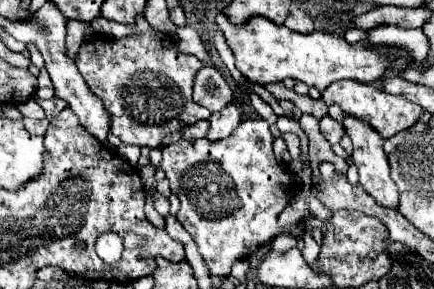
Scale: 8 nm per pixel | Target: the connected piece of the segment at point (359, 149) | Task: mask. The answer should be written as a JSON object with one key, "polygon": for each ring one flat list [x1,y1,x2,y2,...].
{"polygon":[[345,114,343,120,345,126,345,134,353,140,353,162,359,168,359,182,365,188,367,194,371,194,375,198,377,204,385,206,385,208,397,208,399,206,399,192,395,182,389,176,389,162,387,162,387,154,383,152,383,138,369,126,363,124,363,120,355,120,353,116]]}

